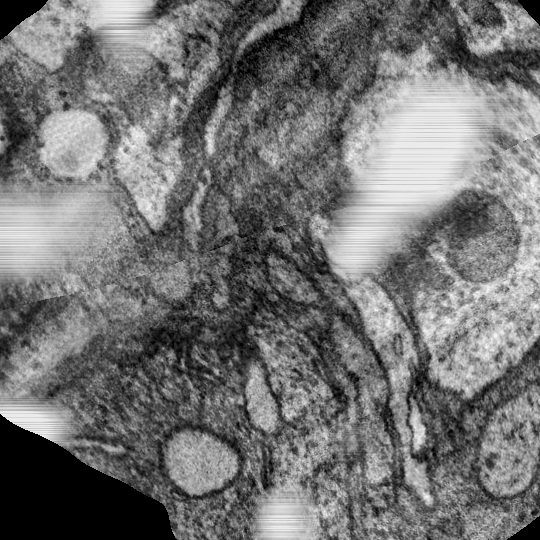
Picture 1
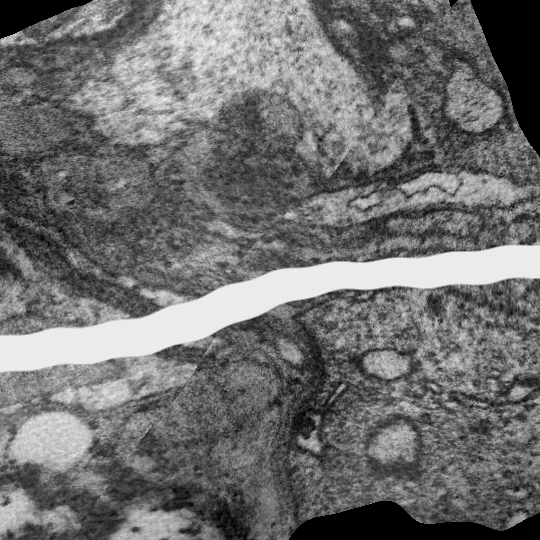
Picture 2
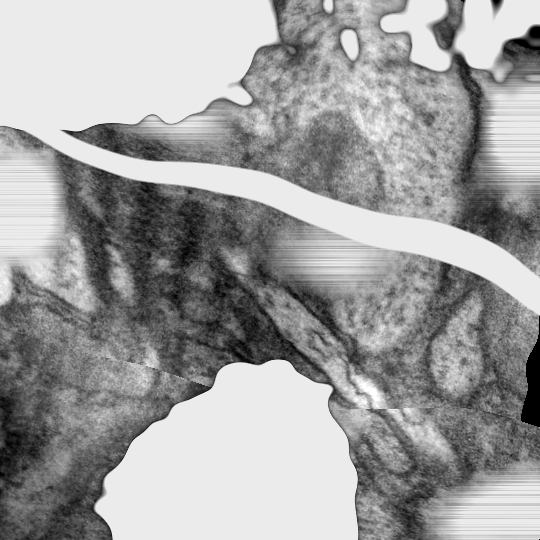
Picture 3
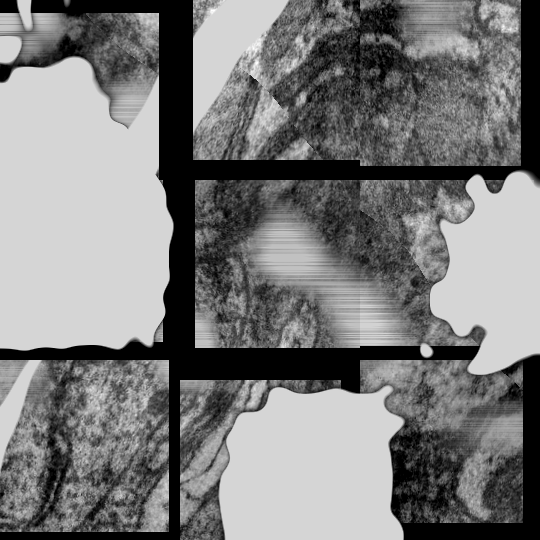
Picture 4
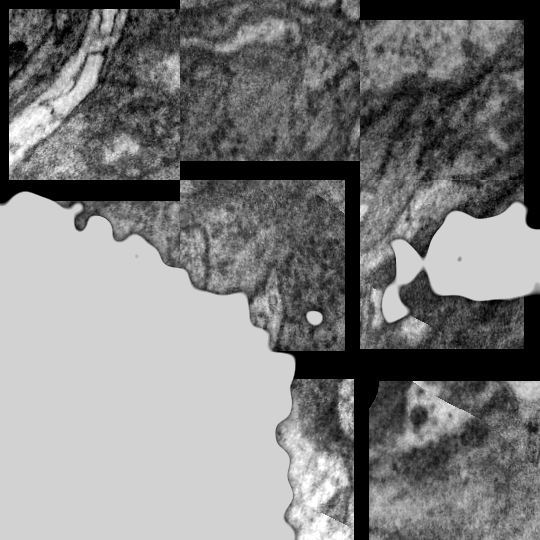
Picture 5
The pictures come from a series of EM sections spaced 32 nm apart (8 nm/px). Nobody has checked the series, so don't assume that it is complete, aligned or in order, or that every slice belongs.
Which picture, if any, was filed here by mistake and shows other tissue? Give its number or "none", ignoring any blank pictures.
none

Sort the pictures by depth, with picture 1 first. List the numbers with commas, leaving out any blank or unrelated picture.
1, 3, 2, 4, 5

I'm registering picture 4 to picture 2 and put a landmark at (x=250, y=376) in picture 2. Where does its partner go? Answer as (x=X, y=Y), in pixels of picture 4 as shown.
(x=199, y=184)

